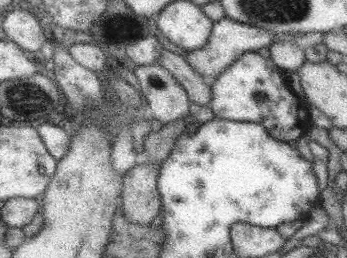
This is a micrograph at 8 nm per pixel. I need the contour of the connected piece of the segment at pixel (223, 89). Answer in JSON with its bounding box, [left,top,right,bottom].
[209,52,312,142]

